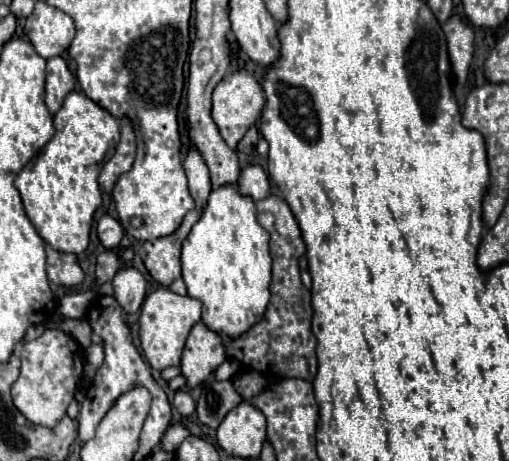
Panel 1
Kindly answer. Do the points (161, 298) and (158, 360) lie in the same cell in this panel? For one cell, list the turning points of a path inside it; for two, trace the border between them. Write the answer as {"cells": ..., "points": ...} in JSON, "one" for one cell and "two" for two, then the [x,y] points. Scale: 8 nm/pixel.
{"cells":"one","points":[[171,344],[164,357]]}

